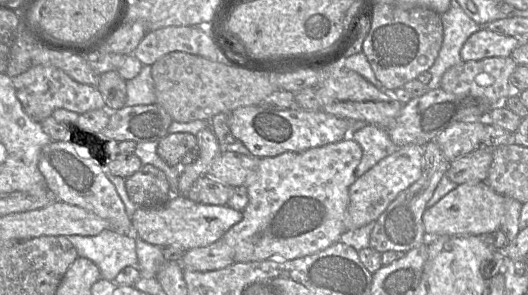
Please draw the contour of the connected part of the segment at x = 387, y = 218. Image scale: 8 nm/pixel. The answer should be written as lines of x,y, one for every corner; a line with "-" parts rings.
435,140
424,145
421,177
402,191
374,221
369,240
370,248
379,253
387,251
407,252
425,243
426,234
422,217
427,209
428,201
433,196
442,177
446,174
449,163

